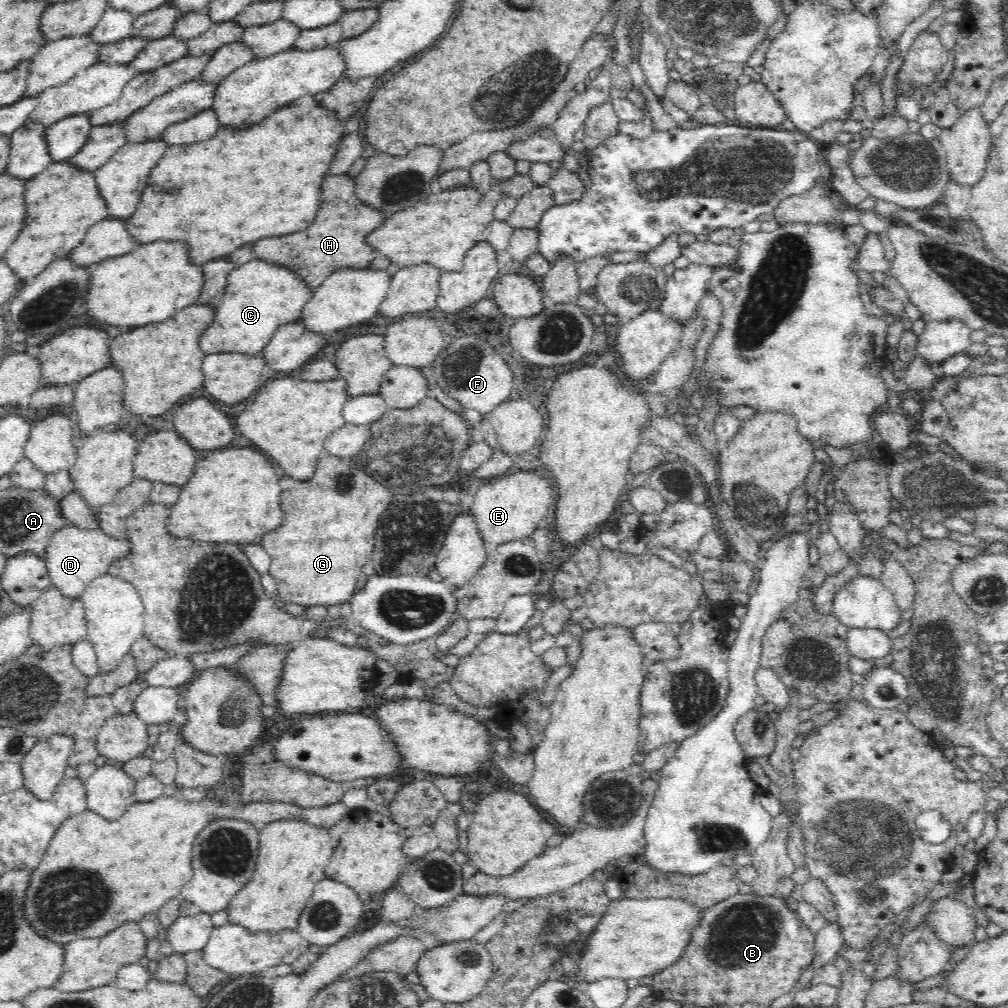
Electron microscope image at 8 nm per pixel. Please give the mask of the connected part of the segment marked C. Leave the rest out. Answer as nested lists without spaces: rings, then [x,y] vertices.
[[[253,258],[230,273],[222,302],[216,307],[214,320],[200,338],[200,350],[206,355],[220,352],[261,354],[280,326],[298,322],[304,306],[314,289],[305,284],[291,270],[278,264],[267,264]]]

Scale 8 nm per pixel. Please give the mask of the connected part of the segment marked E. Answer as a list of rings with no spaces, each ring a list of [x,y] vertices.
[[[538,468],[530,472],[520,470],[510,475],[500,476],[476,491],[468,511],[475,522],[475,528],[478,529],[479,537],[486,546],[500,546],[506,542],[528,538],[538,524],[544,521],[546,510],[552,504],[552,492],[550,492],[552,486],[548,486],[548,482],[536,476],[534,472],[538,472]]]

